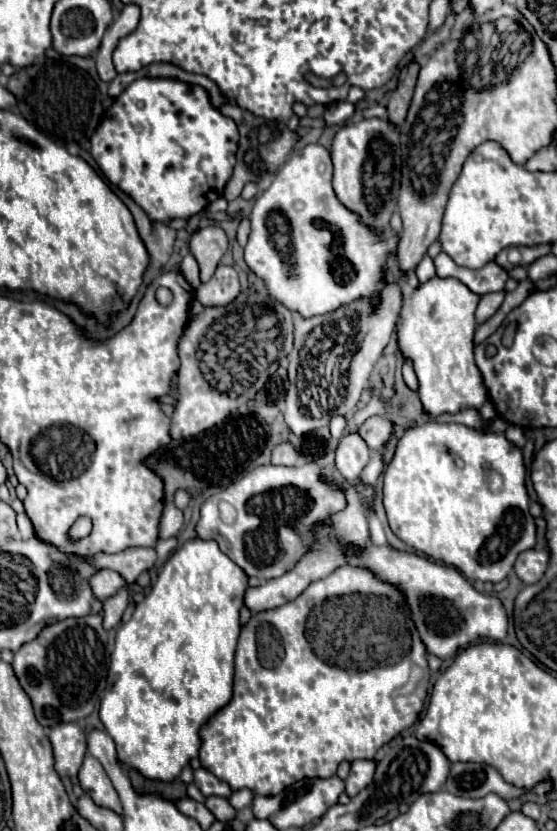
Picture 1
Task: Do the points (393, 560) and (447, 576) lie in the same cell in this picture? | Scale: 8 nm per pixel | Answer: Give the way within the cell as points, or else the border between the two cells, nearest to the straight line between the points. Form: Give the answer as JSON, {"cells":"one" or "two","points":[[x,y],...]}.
{"cells":"one","points":[[420,571]]}

